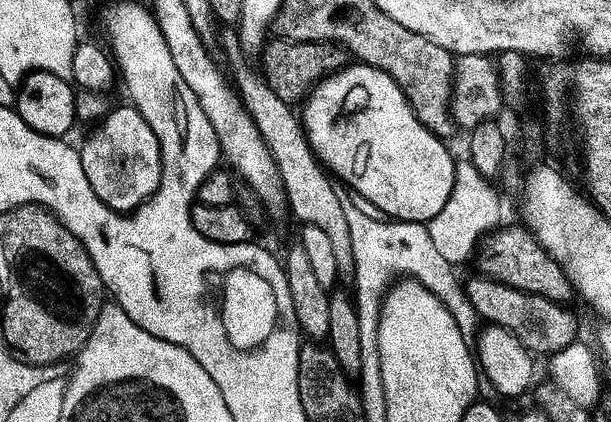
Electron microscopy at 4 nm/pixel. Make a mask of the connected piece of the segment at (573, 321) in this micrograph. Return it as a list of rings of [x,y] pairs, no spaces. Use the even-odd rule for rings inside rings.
[[[475,276],[470,282],[467,281],[466,289],[471,304],[477,310],[481,319],[495,326],[501,326],[511,332],[512,335],[534,356],[544,355],[545,358],[577,343],[578,336],[578,320],[563,305],[557,302],[546,300],[545,297],[534,296],[530,293],[518,292],[508,285],[502,285],[490,278],[483,276]]]

